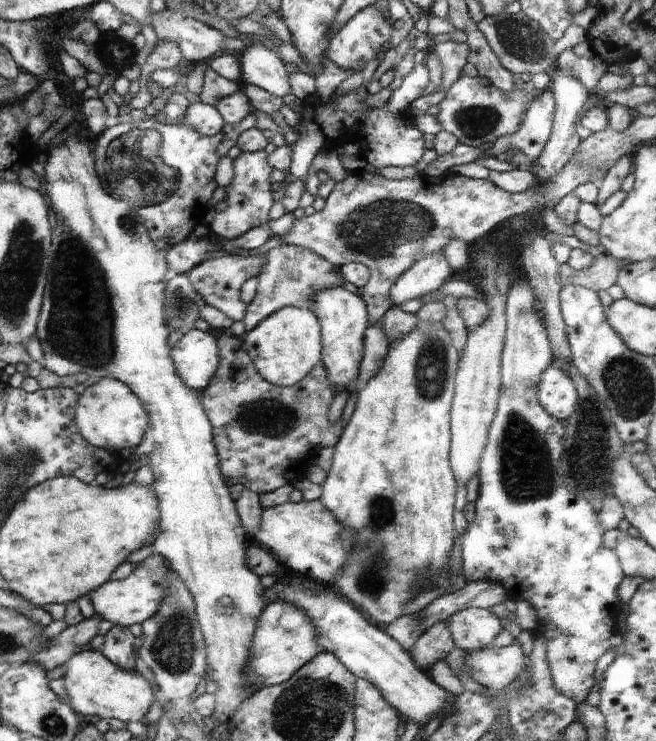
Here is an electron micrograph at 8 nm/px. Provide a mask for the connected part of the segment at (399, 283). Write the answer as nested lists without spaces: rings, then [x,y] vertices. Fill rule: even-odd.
[[[444,250],[417,260],[390,288],[389,303],[404,304],[413,298],[422,298],[425,294],[438,290],[442,284],[456,277],[452,266],[448,264]]]

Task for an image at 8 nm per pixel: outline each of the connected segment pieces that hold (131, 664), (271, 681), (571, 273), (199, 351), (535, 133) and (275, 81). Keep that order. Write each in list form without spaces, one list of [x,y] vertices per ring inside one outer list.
[[[114,625],[105,635],[101,653],[122,668],[132,672],[135,670],[135,650],[132,648],[135,637],[127,627]]]
[[[282,601],[267,604],[256,624],[248,680],[252,682],[252,686],[256,686],[256,691],[286,682],[320,651],[316,642],[316,626],[305,616],[304,610],[298,610],[296,606]]]
[[[603,253],[594,257],[592,266],[586,270],[575,271],[568,266],[568,263],[561,264],[560,282],[562,282],[562,287],[574,284],[574,286],[590,288],[594,292],[607,291],[610,286],[617,284],[618,272],[622,267],[620,260]]]
[[[201,329],[185,331],[170,350],[170,358],[176,374],[182,377],[188,388],[197,392],[210,384],[220,362],[215,337]]]
[[[549,88],[540,91],[531,100],[519,129],[510,136],[498,138],[490,146],[491,154],[496,156],[514,148],[525,154],[530,161],[538,160],[546,142],[550,140],[555,112],[556,106],[552,91]]]
[[[261,39],[250,43],[241,53],[240,66],[246,82],[266,90],[272,96],[284,98],[290,94],[289,74],[278,53],[270,50]]]

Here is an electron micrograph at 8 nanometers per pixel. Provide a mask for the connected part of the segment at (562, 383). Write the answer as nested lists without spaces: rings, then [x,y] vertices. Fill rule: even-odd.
[[[550,365],[542,373],[538,388],[538,402],[548,414],[563,419],[574,412],[578,393],[565,370]]]

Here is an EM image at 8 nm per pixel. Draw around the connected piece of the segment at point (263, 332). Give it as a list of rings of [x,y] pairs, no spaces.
[[[285,306],[246,332],[242,347],[264,380],[289,387],[306,377],[321,362],[321,324],[311,310]]]

